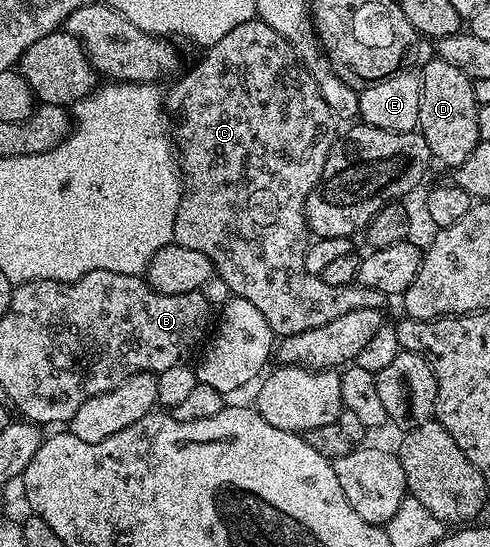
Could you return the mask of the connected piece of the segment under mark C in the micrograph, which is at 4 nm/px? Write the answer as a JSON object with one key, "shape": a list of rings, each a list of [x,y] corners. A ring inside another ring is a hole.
{"shape":[[[253,18],[237,25],[237,29],[229,29],[221,41],[217,41],[212,47],[206,48],[203,60],[196,67],[191,67],[175,84],[171,91],[165,95],[165,111],[173,124],[173,142],[177,148],[177,162],[179,174],[183,181],[183,196],[177,209],[177,221],[175,222],[174,242],[185,245],[189,249],[197,249],[197,253],[205,253],[209,261],[215,266],[215,275],[225,281],[228,292],[232,296],[239,296],[255,305],[265,316],[270,318],[271,327],[276,336],[292,335],[293,333],[305,333],[305,329],[317,329],[317,325],[325,322],[325,317],[349,313],[353,309],[362,307],[382,308],[385,297],[379,291],[368,287],[352,285],[350,287],[334,287],[325,285],[322,277],[311,275],[305,269],[305,253],[309,242],[309,228],[307,218],[303,215],[303,206],[307,200],[307,194],[314,189],[321,177],[321,169],[325,169],[325,161],[331,152],[331,146],[337,138],[337,120],[335,114],[325,105],[325,97],[317,89],[313,77],[304,69],[295,50],[269,25],[265,25],[259,18]]]}

